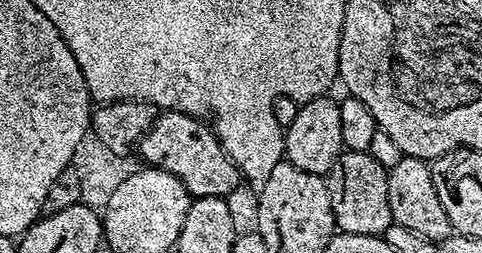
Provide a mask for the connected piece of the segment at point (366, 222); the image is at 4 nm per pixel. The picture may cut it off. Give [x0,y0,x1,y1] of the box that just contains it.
[327,152,393,237]

